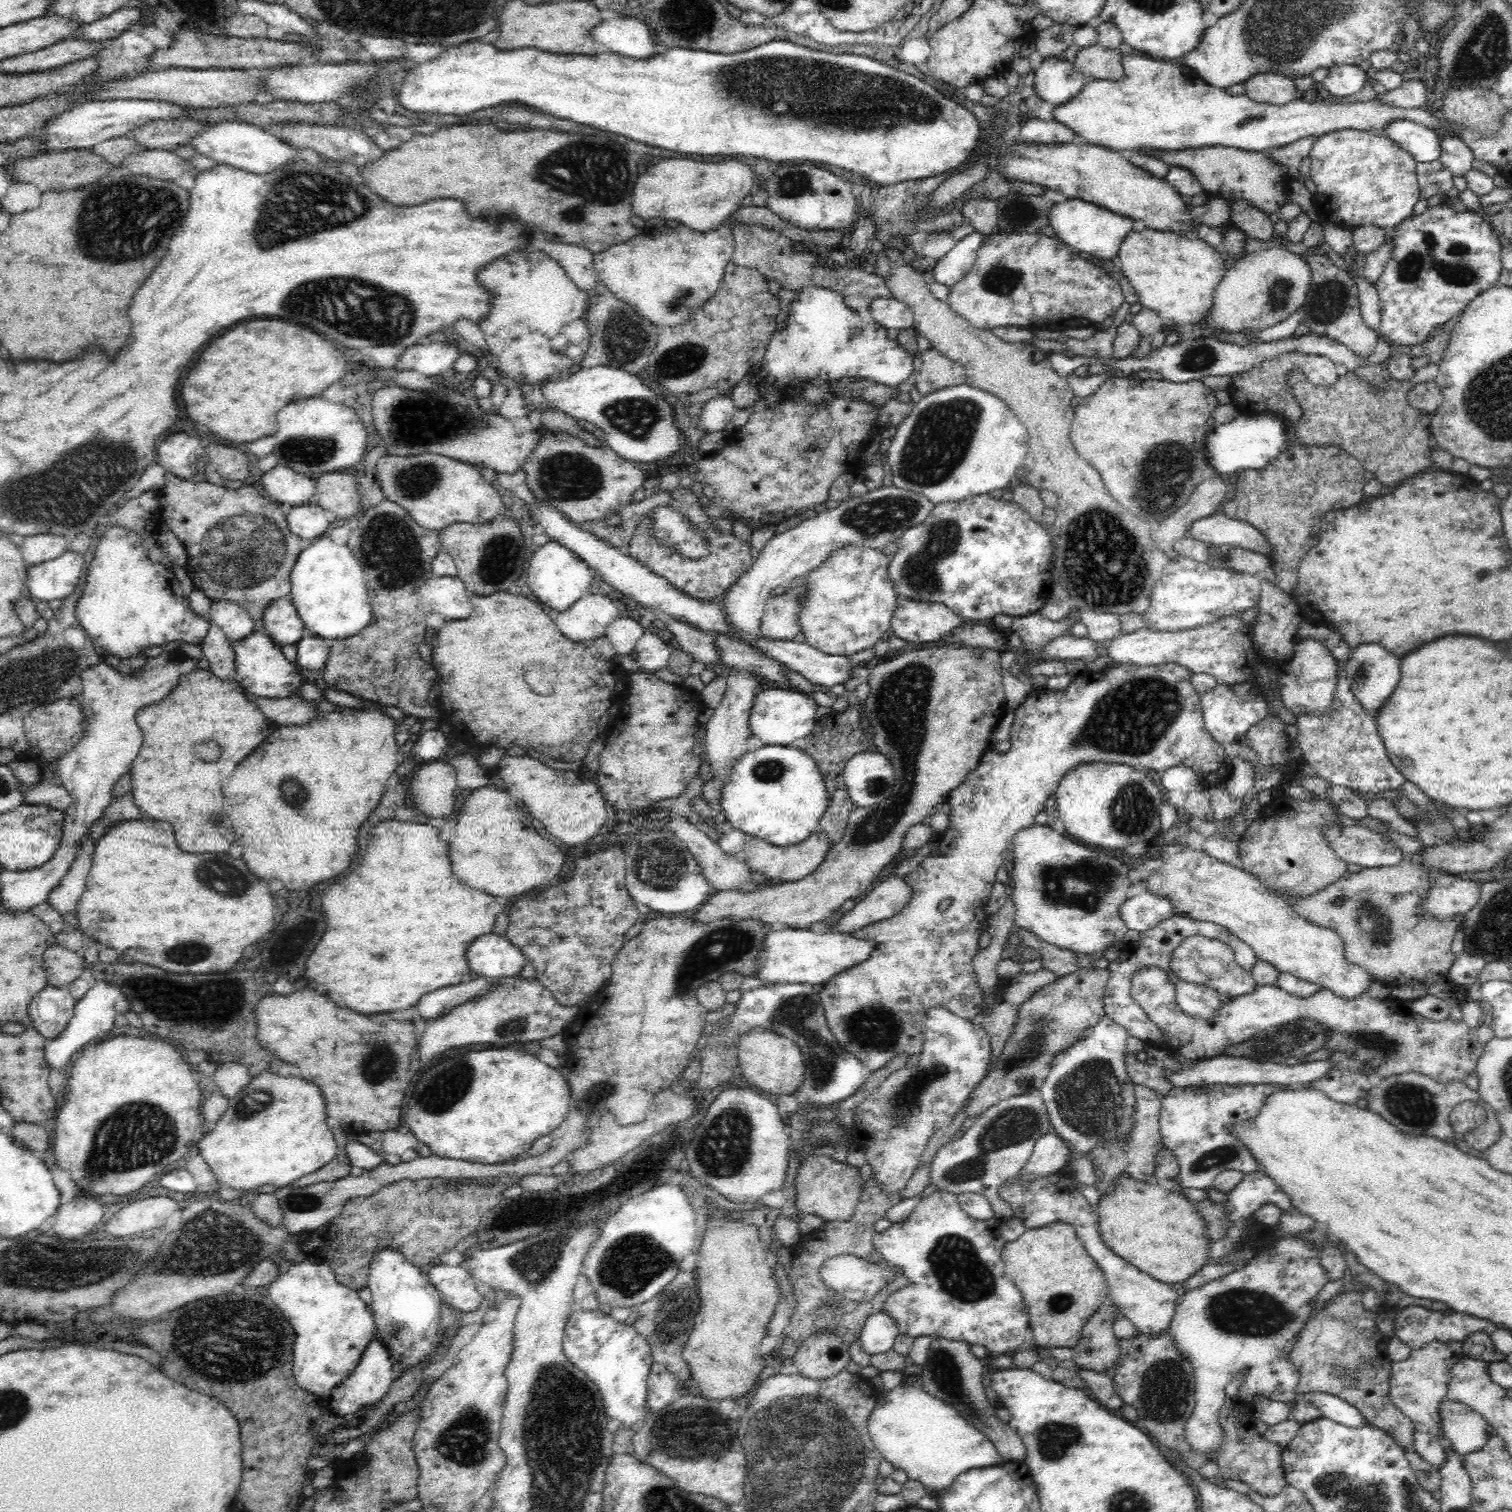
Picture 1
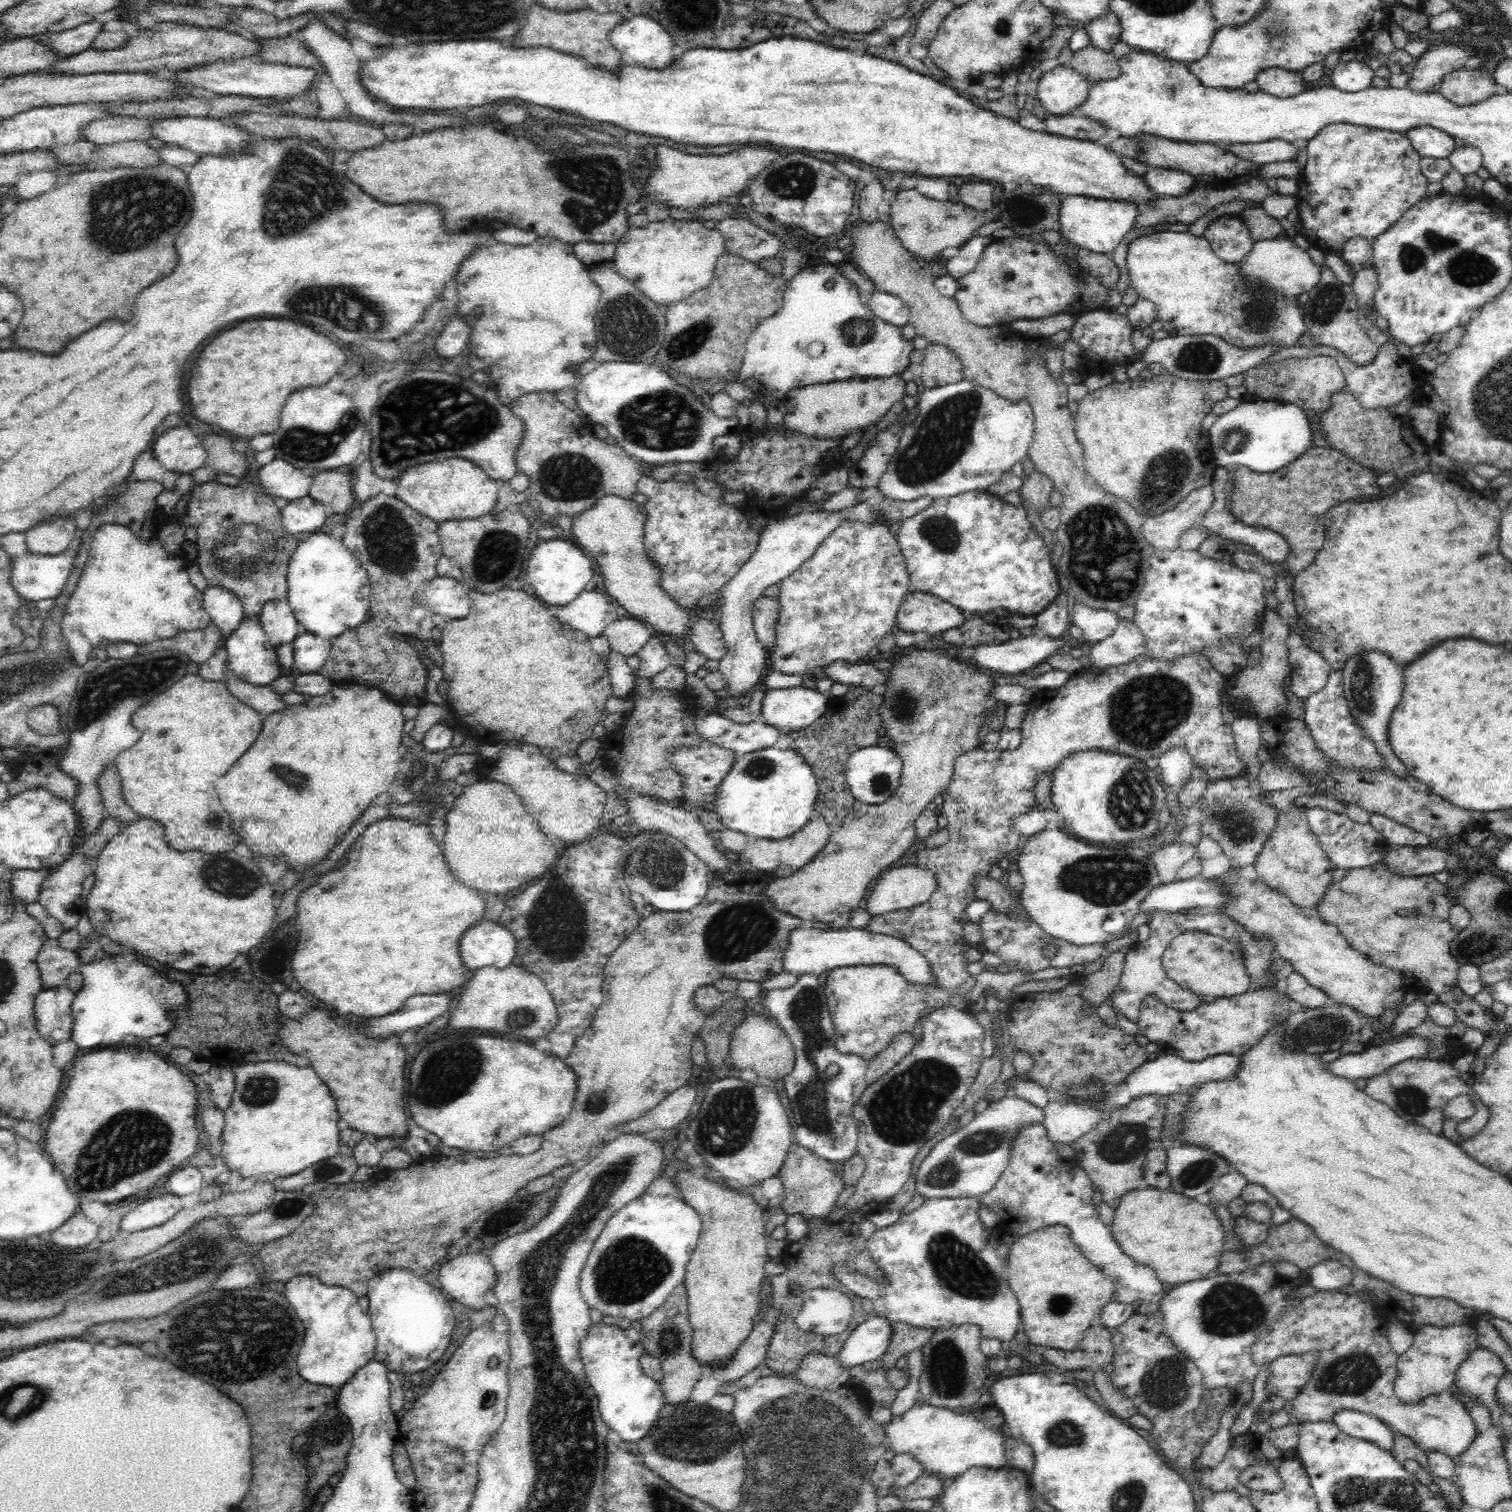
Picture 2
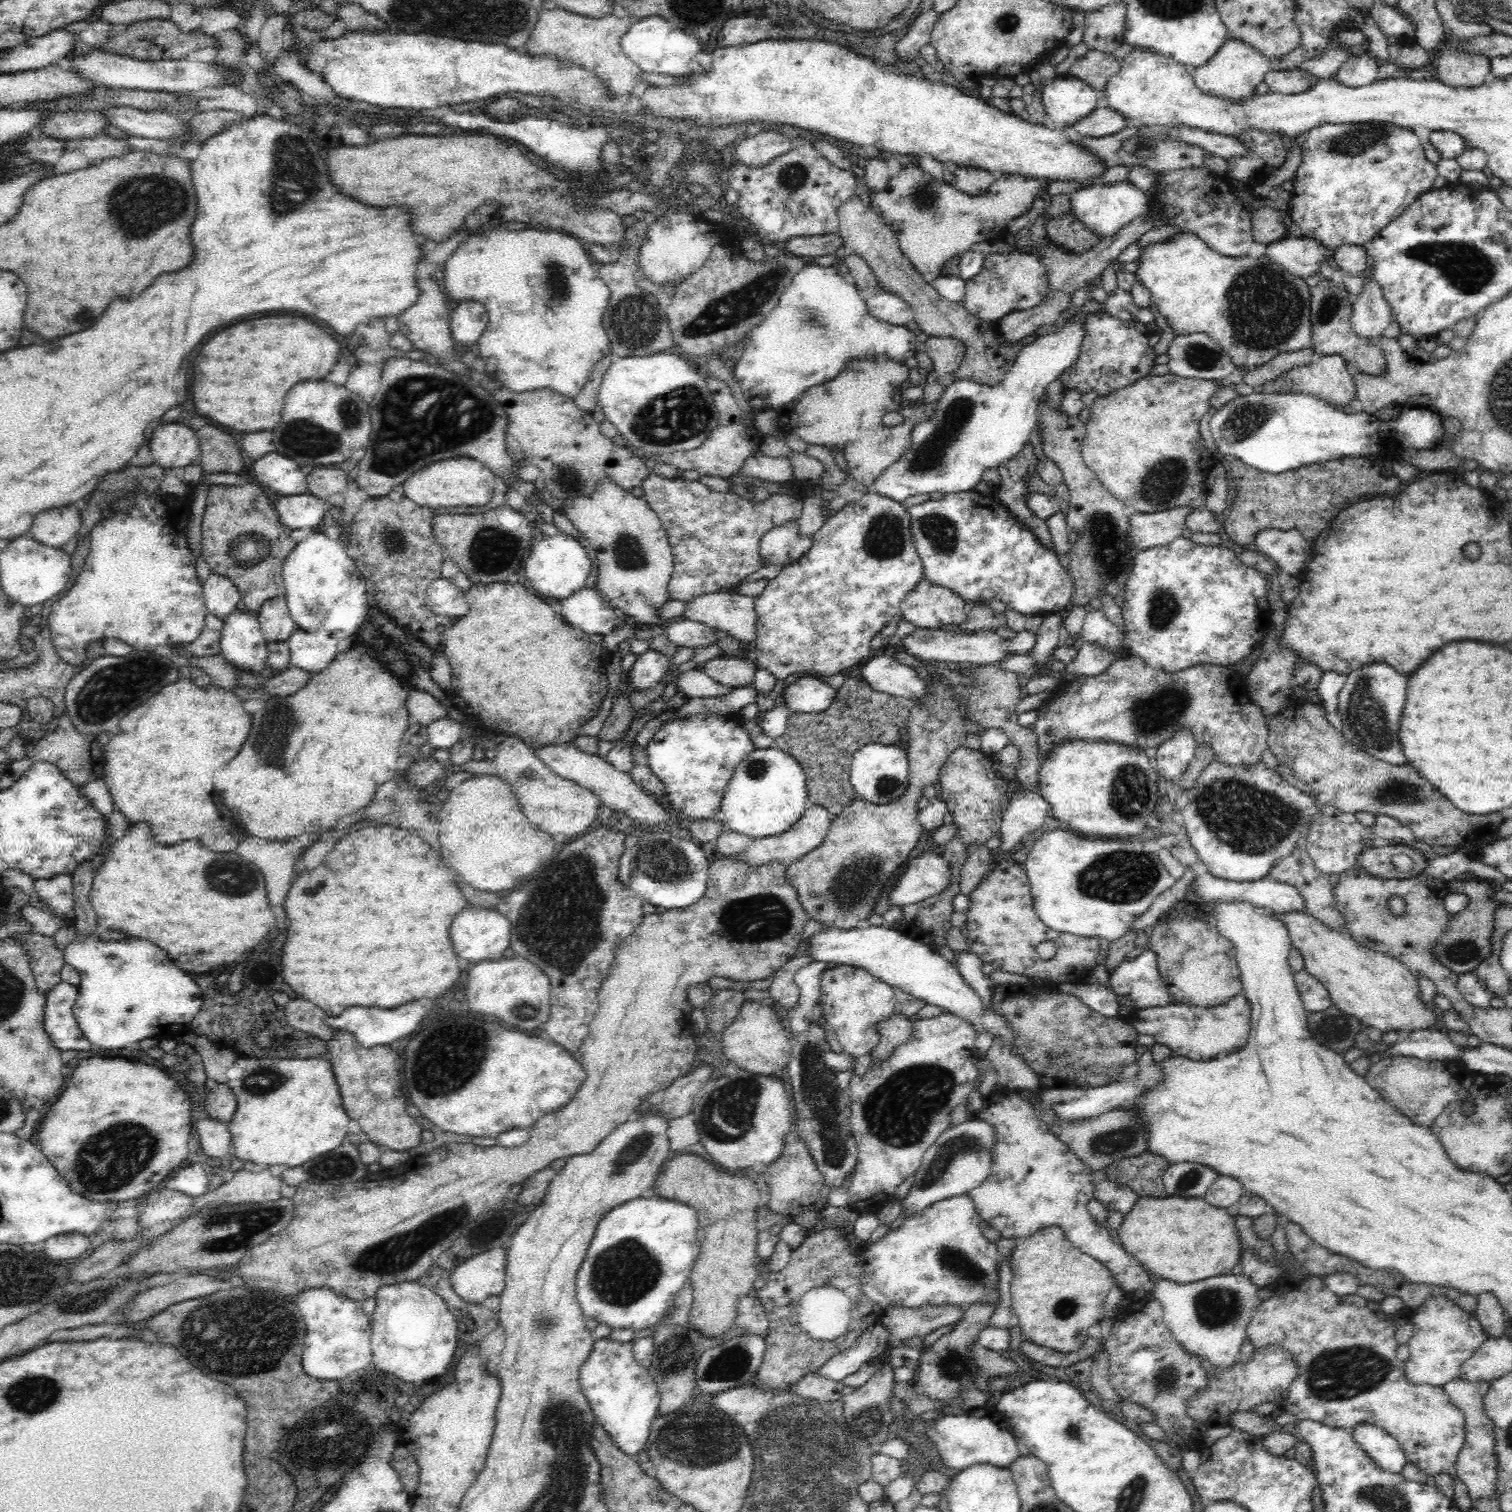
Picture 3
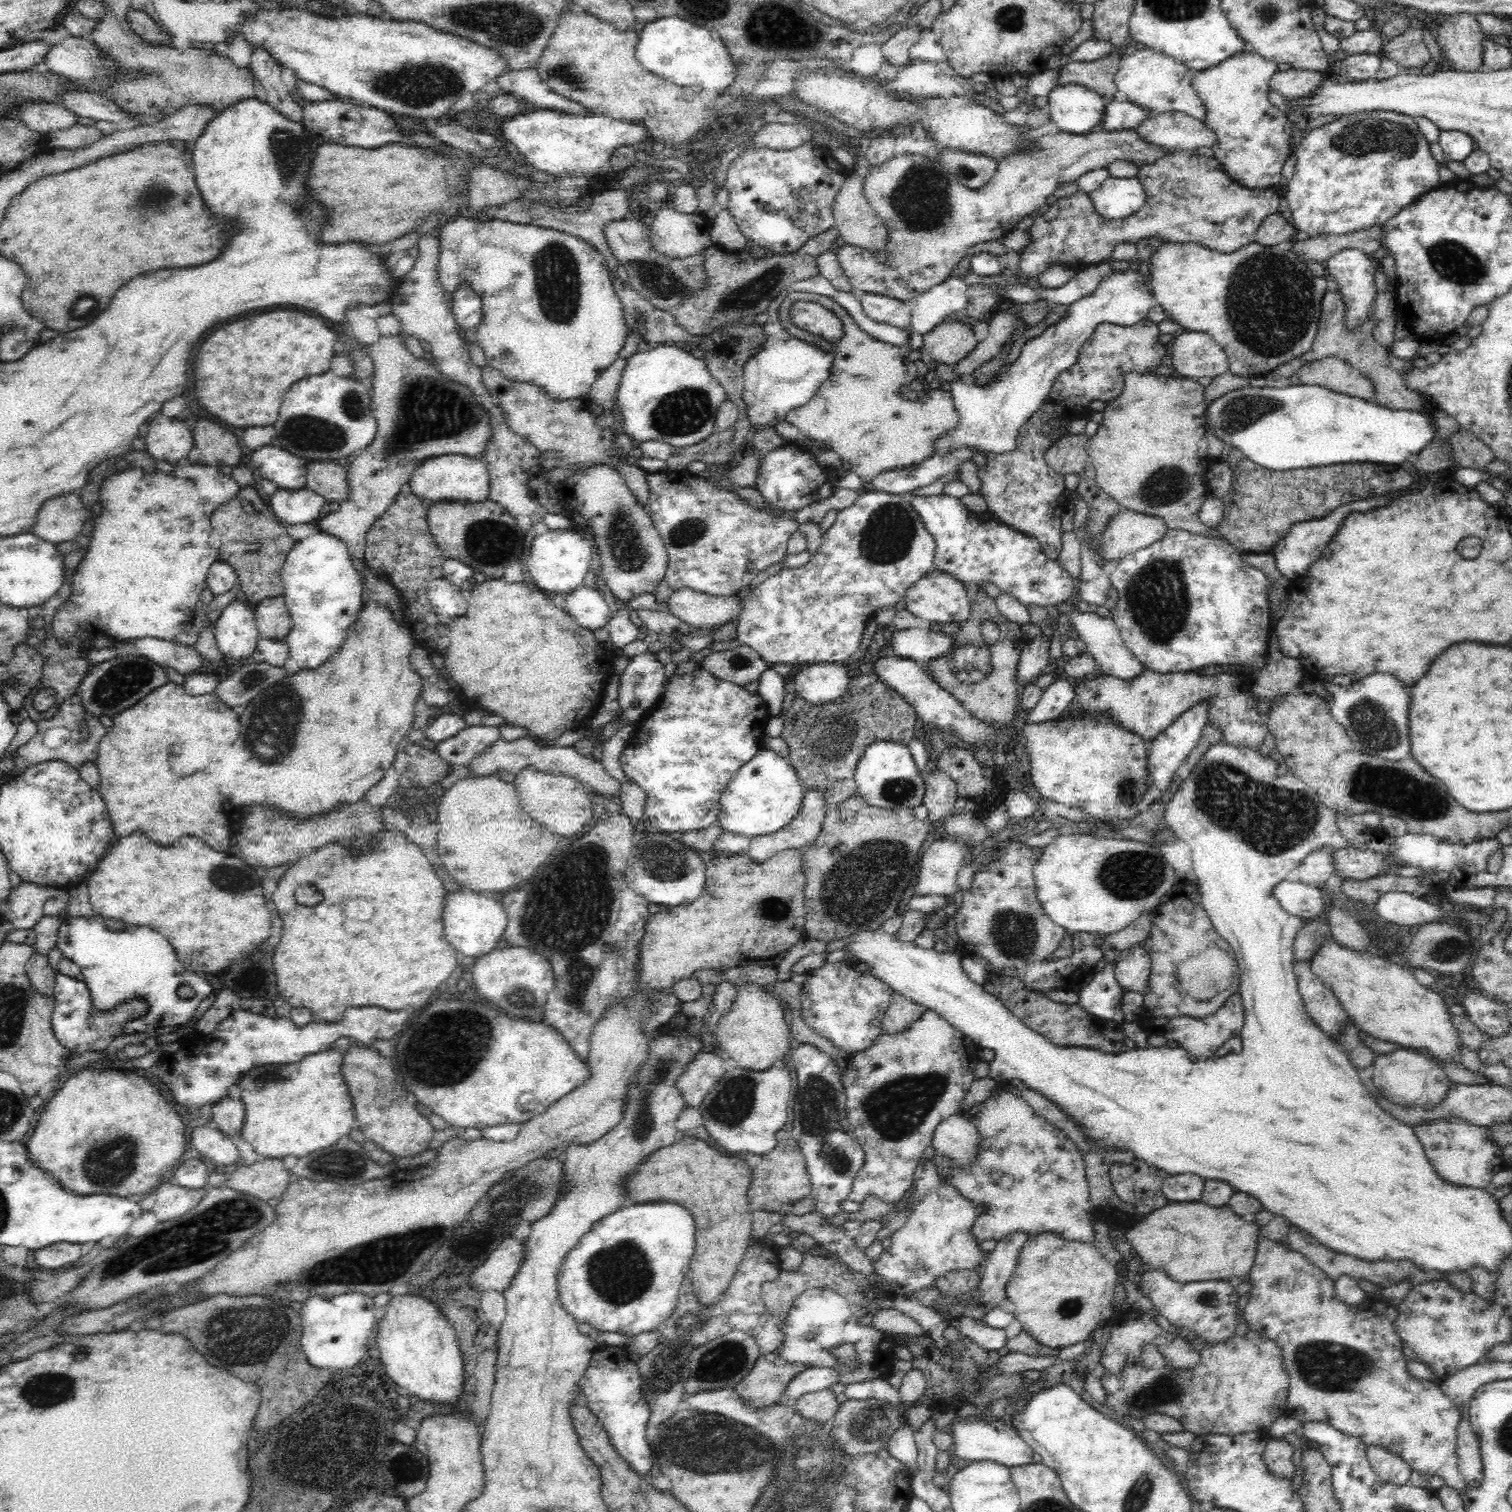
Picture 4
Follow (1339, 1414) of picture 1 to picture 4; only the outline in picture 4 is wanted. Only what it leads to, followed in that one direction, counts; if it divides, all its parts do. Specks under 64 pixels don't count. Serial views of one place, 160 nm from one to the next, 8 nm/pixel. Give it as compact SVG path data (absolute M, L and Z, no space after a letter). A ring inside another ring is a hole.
M1368 1447L1366 1457L1372 1470L1382 1480L1398 1486L1408 1483L1411 1468L1404 1459L1393 1455L1383 1447Z

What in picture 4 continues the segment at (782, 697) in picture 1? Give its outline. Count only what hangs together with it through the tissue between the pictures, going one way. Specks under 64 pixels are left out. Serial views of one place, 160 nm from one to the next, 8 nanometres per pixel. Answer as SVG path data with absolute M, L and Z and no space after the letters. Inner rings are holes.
M838 664L808 665L793 677L796 697L812 706L828 704L846 692L849 677L846 668Z

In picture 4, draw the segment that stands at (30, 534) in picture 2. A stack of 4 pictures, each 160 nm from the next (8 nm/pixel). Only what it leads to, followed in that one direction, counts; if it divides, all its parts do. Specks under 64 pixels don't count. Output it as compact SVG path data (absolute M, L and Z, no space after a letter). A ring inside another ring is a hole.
M78 494L58 496L40 508L38 520L33 523L30 532L46 542L58 545L77 537L90 516L92 513L84 508Z

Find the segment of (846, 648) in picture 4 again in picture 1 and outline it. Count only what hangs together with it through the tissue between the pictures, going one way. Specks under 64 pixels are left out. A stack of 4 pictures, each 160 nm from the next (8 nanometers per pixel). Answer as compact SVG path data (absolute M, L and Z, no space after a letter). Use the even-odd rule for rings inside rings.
M845 545L836 550L816 569L801 578L807 586L806 603L800 610L798 622L802 626L799 639L829 655L852 656L856 652L872 648L878 640L887 638L890 633L892 614L897 607L894 582L888 576L890 560L880 554L880 549Z

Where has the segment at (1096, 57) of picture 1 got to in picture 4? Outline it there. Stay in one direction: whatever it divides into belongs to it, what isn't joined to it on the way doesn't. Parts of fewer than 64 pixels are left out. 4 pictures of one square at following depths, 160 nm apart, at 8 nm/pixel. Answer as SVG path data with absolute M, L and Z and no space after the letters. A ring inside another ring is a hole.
M1109 50L1092 62L1064 63L1057 85L1078 84L1103 96L1111 96L1117 92L1115 78L1120 59L1117 50Z

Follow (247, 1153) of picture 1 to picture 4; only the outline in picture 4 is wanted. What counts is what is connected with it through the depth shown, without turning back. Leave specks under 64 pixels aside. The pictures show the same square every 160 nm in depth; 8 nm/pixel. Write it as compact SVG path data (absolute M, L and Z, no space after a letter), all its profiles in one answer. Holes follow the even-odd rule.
M327 1048L316 1054L309 1054L294 1064L266 1064L248 1070L236 1084L244 1103L244 1122L239 1136L252 1145L261 1159L282 1159L290 1155L299 1159L311 1152L328 1148L342 1137L348 1136L354 1124L354 1110L343 1073L340 1072L342 1060L343 1052Z

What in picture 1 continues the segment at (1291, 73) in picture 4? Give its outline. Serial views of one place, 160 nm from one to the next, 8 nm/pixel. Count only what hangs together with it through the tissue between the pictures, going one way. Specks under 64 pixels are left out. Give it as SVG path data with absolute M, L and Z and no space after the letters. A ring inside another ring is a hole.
M1257 73L1242 85L1242 95L1266 104L1288 104L1288 101L1296 99L1298 95L1293 80L1279 73Z

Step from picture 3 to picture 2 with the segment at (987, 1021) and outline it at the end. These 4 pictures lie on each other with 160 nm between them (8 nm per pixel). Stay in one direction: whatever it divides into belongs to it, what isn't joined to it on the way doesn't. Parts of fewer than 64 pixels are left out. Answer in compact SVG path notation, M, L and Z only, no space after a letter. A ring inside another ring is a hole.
M803 925L790 935L788 949L783 953L783 971L790 972L798 978L810 974L816 978L824 973L842 967L884 965L896 969L908 983L917 986L938 986L931 974L931 966L924 955L912 949L904 940L883 933L867 932L866 929L843 928L817 930Z

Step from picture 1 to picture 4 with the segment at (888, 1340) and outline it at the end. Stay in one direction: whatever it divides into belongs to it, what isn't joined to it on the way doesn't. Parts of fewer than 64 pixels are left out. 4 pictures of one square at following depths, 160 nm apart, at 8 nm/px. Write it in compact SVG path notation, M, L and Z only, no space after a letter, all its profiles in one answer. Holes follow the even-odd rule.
M809 1367L792 1380L783 1395L793 1404L801 1395L831 1388L838 1382L838 1374L832 1368Z

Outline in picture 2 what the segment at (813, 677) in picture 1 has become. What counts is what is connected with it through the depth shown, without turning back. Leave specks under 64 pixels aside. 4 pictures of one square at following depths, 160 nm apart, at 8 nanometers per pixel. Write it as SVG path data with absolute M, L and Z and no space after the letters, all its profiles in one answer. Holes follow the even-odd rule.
M845 660L831 663L825 667L817 678L830 678L834 683L847 684L848 686L870 687L884 684L888 675L882 675L874 665L870 664L850 664Z

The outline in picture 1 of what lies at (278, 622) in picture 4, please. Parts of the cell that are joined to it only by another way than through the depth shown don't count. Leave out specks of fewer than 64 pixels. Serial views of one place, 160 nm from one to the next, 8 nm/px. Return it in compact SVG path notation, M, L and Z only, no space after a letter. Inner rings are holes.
M290 594L271 601L262 620L269 637L281 647L295 645L306 634Z

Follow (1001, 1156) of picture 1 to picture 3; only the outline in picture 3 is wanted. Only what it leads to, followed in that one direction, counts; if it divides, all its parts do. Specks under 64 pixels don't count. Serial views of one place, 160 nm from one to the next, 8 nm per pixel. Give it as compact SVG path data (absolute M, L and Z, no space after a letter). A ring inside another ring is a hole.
M972 1118L953 1128L945 1129L922 1156L920 1166L915 1171L914 1185L903 1199L901 1214L910 1217L930 1204L966 1195L967 1192L980 1188L988 1180L991 1171L991 1150L994 1143L994 1127L985 1120Z

